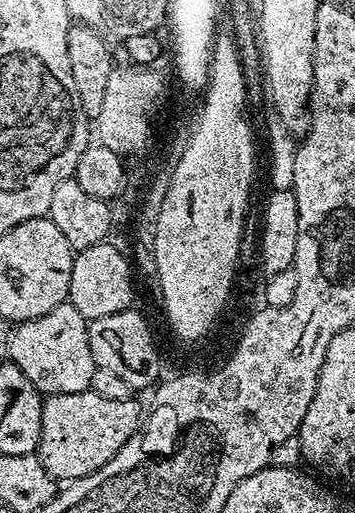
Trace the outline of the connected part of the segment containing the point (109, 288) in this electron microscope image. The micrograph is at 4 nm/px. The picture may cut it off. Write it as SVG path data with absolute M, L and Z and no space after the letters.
M112 243L85 247L75 253L69 275L69 304L77 307L85 320L101 319L101 315L117 315L117 311L132 308L135 285L131 282L131 265L127 257Z

